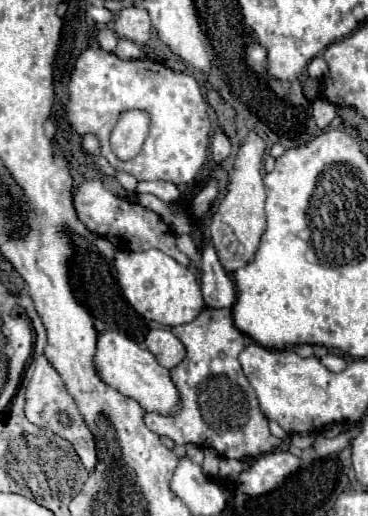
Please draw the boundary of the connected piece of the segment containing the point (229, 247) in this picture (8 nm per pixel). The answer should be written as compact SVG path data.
M249 134L243 146L237 152L233 170L229 172L229 190L219 210L213 214L211 222L211 236L217 256L227 272L235 272L237 268L247 266L251 258L255 258L255 250L259 248L259 238L265 230L265 188L261 176L261 162L263 162L265 142L257 134Z

